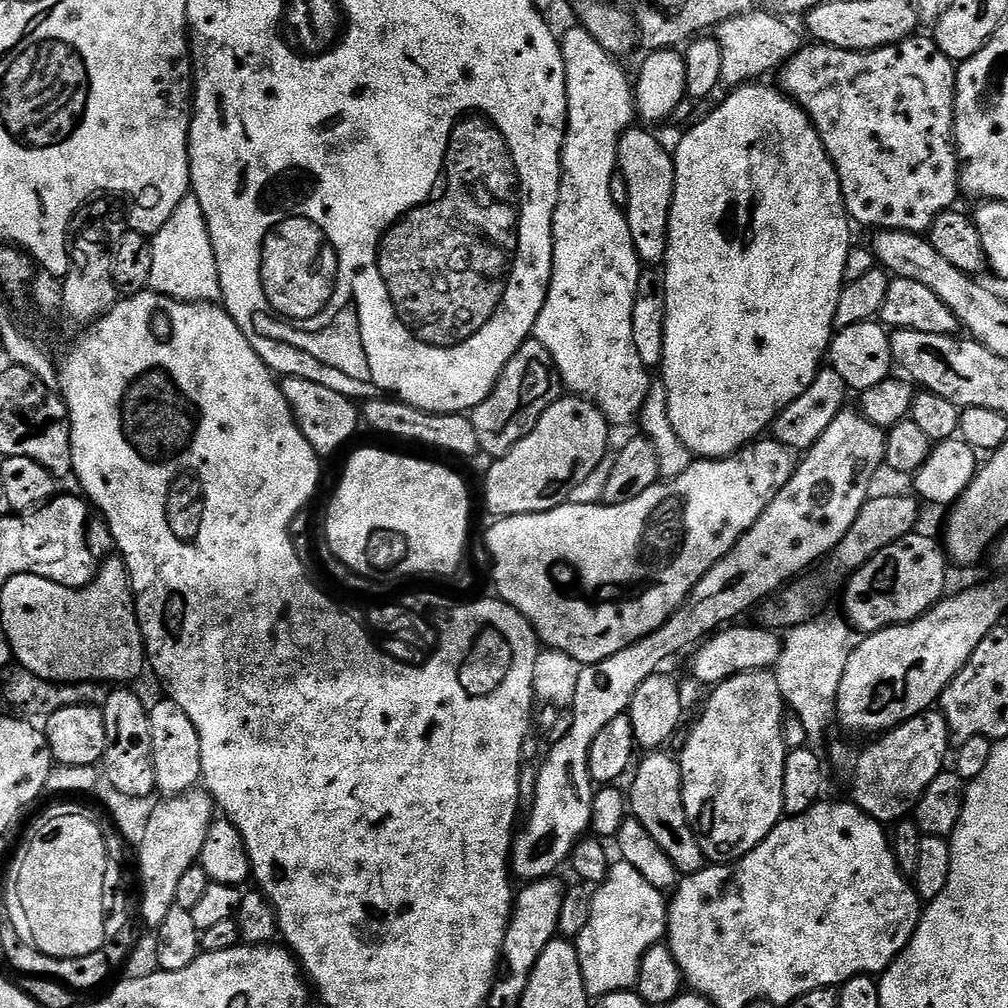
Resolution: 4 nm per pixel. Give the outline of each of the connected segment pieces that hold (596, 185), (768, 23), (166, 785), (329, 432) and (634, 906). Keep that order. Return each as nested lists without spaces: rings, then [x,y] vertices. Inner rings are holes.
[[[573,26],[568,28],[559,37],[560,49],[562,50],[562,62],[566,70],[566,98],[568,99],[568,129],[564,135],[564,145],[560,155],[560,193],[558,194],[558,206],[554,210],[554,222],[552,223],[552,281],[546,294],[546,302],[542,306],[542,314],[538,314],[538,322],[534,322],[532,336],[546,350],[550,350],[550,358],[554,358],[556,368],[560,372],[563,387],[569,393],[582,396],[589,400],[608,420],[609,425],[628,424],[637,419],[646,402],[646,394],[651,390],[654,383],[650,378],[650,369],[644,365],[642,358],[638,358],[638,349],[634,346],[634,326],[632,315],[634,314],[634,298],[638,290],[638,278],[642,271],[642,265],[638,254],[634,250],[634,238],[630,238],[630,226],[628,219],[624,216],[624,209],[614,202],[612,193],[612,178],[617,175],[618,165],[618,142],[627,128],[633,127],[637,119],[636,102],[634,99],[634,88],[630,83],[630,76],[624,73],[624,68],[619,59],[610,55],[594,38],[582,27]]]
[[[767,10],[743,12],[737,16],[731,16],[729,20],[721,22],[714,32],[714,38],[720,44],[720,49],[722,50],[721,85],[728,90],[741,88],[743,84],[750,84],[764,78],[767,72],[773,71],[772,73],[775,73],[777,70],[783,68],[802,47],[799,34],[788,24],[791,23],[787,19],[781,18],[779,15]]]
[[[167,698],[158,702],[154,709],[148,710],[148,721],[156,792],[167,798],[193,791],[202,780],[202,746],[198,742],[198,730],[194,730],[194,722],[186,718],[186,710],[182,710],[182,706]]]
[[[285,376],[280,389],[306,442],[310,442],[310,446],[314,446],[321,457],[327,458],[331,452],[338,451],[355,434],[356,427],[361,427],[362,412],[357,401],[353,397],[338,394],[338,390],[330,390],[330,386],[322,386],[306,378]]]
[[[617,859],[615,862],[609,863],[606,878],[592,892],[590,922],[586,922],[582,934],[575,937],[574,940],[580,963],[580,973],[589,997],[599,998],[615,992],[627,992],[635,989],[638,970],[646,950],[650,950],[650,946],[661,943],[665,939],[667,931],[668,900],[665,893],[661,889],[650,886],[650,882],[646,882],[646,878],[642,878],[642,874],[638,874],[638,870],[634,870],[634,866],[630,866],[630,862]]]

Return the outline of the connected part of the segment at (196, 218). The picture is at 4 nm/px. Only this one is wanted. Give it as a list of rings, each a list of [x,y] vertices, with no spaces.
[[[190,194],[182,198],[174,214],[170,214],[166,226],[162,226],[151,241],[154,254],[148,283],[151,291],[175,300],[191,300],[194,304],[211,304],[221,299],[218,262],[214,258],[206,214],[202,214],[202,206],[198,206],[196,196]]]

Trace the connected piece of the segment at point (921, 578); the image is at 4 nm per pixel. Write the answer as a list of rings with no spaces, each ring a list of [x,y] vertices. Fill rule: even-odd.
[[[912,531],[898,538],[892,545],[878,550],[860,569],[847,577],[848,585],[844,588],[843,619],[860,634],[881,632],[883,628],[893,628],[896,624],[909,624],[943,600],[946,595],[944,587],[948,584],[949,561],[946,553],[935,539],[922,538]]]

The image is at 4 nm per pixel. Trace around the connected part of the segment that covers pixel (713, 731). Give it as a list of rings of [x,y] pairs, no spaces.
[[[771,671],[743,672],[737,676],[731,676],[729,680],[723,680],[721,684],[715,685],[711,689],[712,697],[705,702],[704,713],[697,718],[696,725],[693,726],[692,733],[689,734],[688,741],[684,744],[684,749],[678,752],[686,818],[694,830],[698,842],[702,846],[705,861],[715,862],[717,864],[730,864],[733,860],[741,860],[746,853],[754,850],[754,846],[758,846],[758,842],[762,842],[762,838],[766,838],[766,834],[770,834],[770,830],[774,830],[774,826],[780,823],[784,816],[782,770],[784,769],[784,763],[786,762],[789,751],[783,744],[783,724],[786,717],[786,703],[781,689],[781,681]]]

